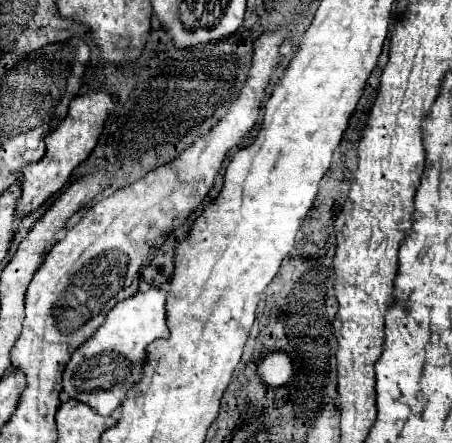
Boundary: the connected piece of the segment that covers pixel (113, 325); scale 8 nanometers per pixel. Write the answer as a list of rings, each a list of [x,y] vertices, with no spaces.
[[[147,288],[135,296],[119,302],[109,314],[105,324],[73,352],[63,372],[63,392],[69,398],[77,398],[91,406],[101,416],[111,416],[121,404],[125,390],[131,382],[141,378],[145,362],[145,348],[157,340],[167,338],[169,330],[165,324],[165,298],[167,292],[161,288]]]

